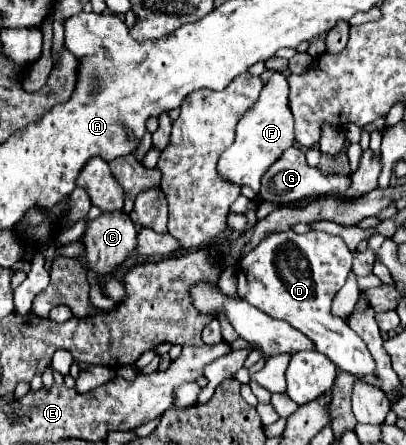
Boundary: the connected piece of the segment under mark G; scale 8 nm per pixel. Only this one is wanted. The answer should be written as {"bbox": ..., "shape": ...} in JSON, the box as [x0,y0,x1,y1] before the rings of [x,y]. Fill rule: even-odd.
{"bbox":[260,147,351,203],"shape":[[[290,147],[284,151],[284,155],[280,155],[280,159],[262,177],[260,197],[264,201],[272,201],[272,203],[292,203],[292,201],[298,201],[304,197],[316,197],[322,193],[342,195],[350,189],[351,183],[351,178],[347,175],[324,175],[318,167],[310,167],[306,163],[304,151],[300,147]]]}

